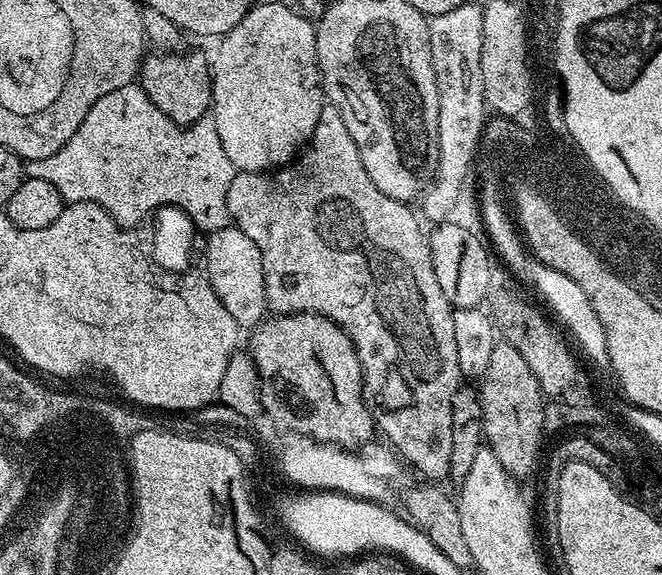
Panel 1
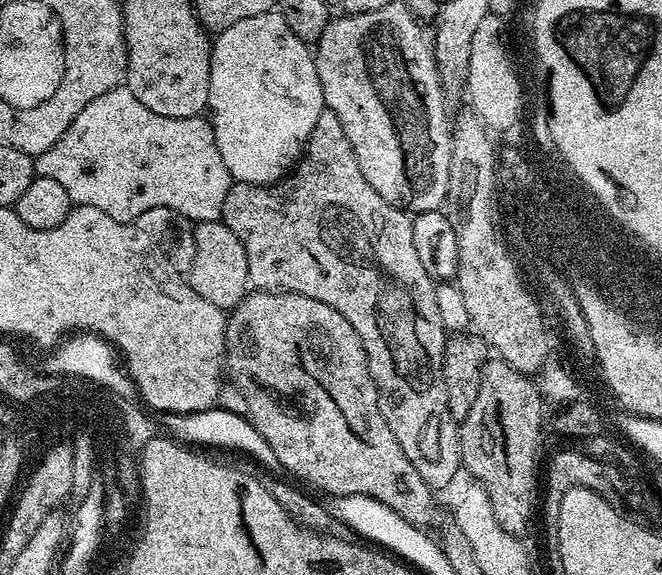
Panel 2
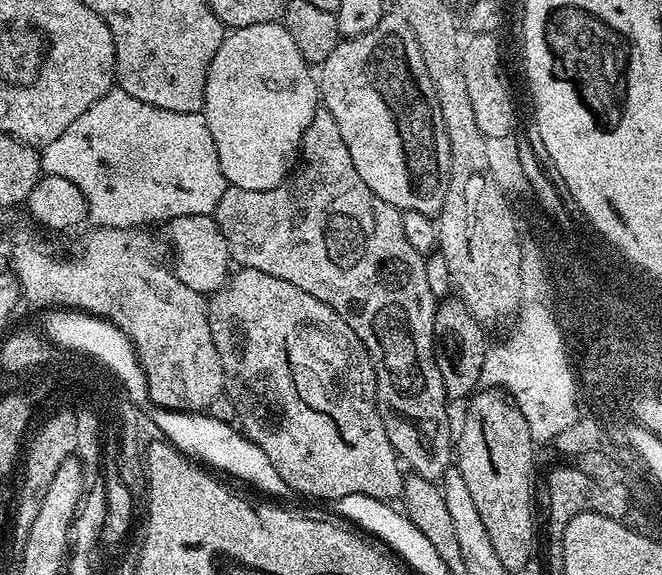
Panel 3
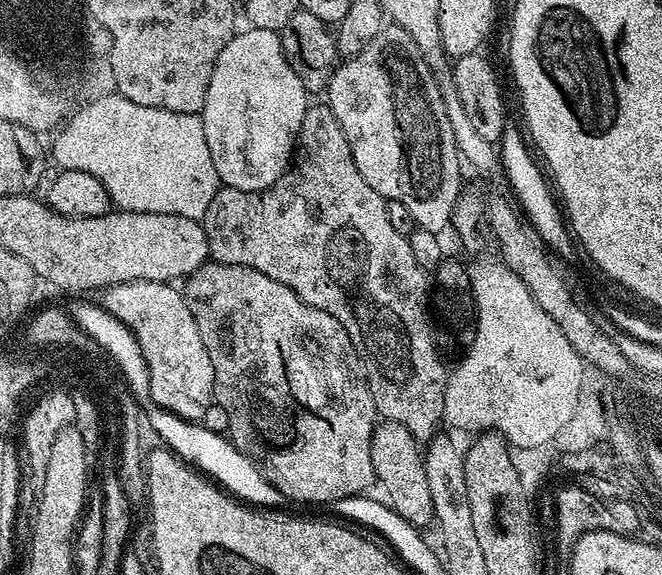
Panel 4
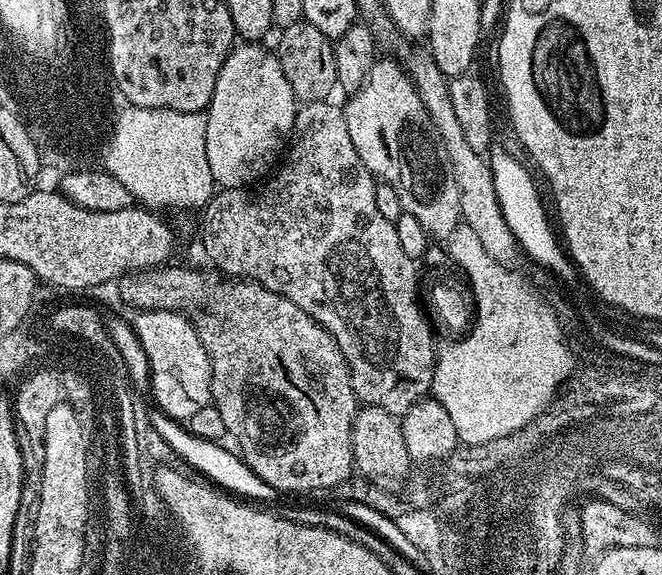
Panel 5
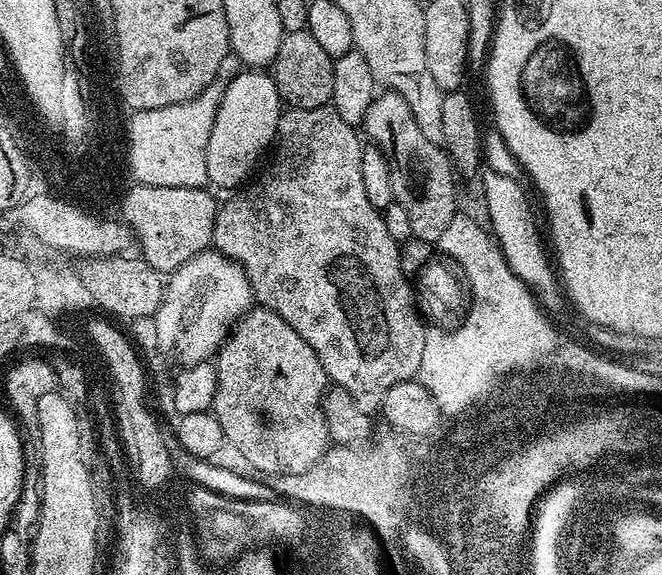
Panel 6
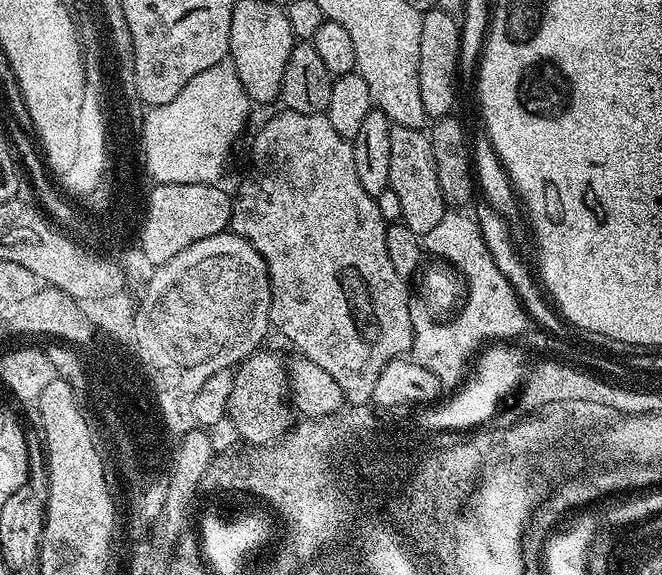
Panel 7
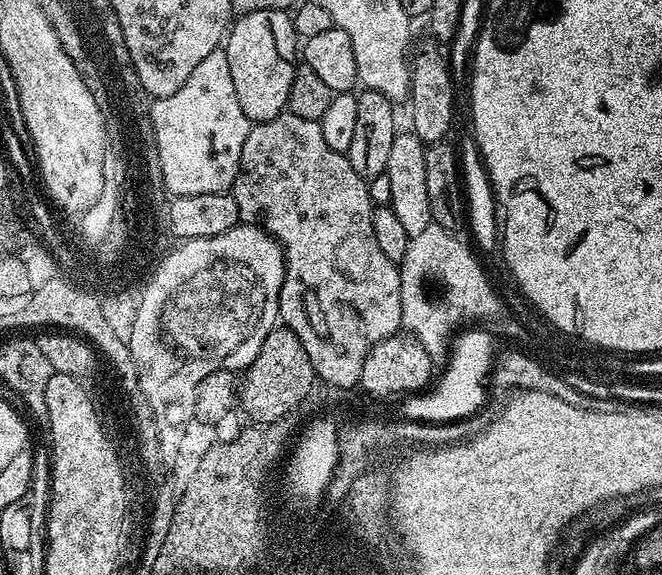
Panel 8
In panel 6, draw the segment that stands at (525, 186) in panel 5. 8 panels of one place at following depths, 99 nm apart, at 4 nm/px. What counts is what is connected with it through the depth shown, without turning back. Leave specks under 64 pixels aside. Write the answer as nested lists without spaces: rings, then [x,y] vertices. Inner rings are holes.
[[[486,168],[479,173],[480,188],[484,191],[484,208],[488,211],[487,223],[496,243],[500,245],[510,270],[514,270],[514,274],[522,278],[522,282],[532,291],[532,297],[540,303],[540,308],[548,315],[548,319],[557,329],[571,334],[581,321],[573,309],[567,292],[564,291],[560,273],[549,249],[546,244],[544,249],[544,244],[540,241],[540,232],[536,229],[536,220],[532,217],[532,208],[528,205],[528,196],[524,193],[523,186],[492,168]]]

